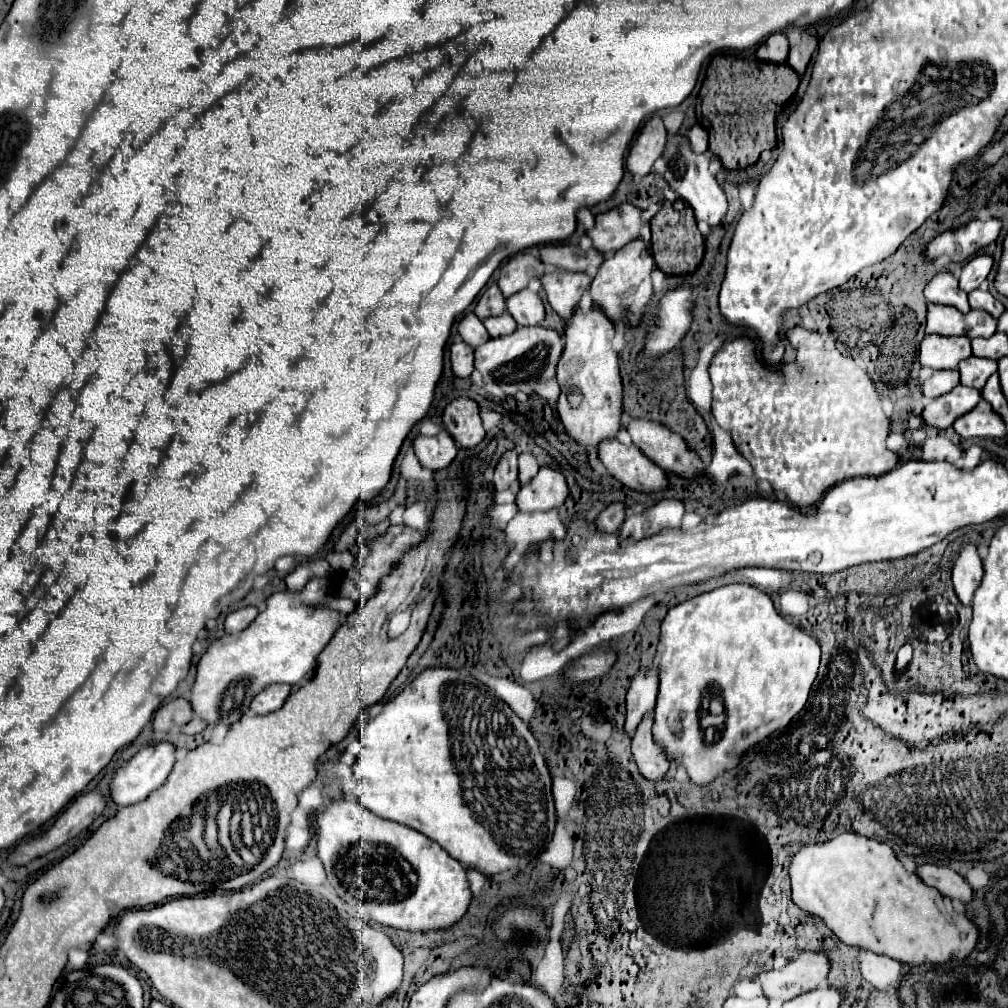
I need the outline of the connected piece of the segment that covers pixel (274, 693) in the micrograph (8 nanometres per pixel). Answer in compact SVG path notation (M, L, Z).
M269 684L253 698L251 710L255 714L271 714L285 704L289 694L291 694L289 684Z

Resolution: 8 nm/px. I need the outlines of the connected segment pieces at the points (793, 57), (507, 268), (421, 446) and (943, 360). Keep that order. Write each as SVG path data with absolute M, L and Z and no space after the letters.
M801 32L801 42L791 48L787 64L797 74L803 74L805 68L807 68L807 64L809 64L809 60L811 60L811 56L813 56L813 52L815 52L815 48L817 48L817 44L819 44L817 36L813 36L809 32Z
M519 252L501 268L497 284L503 296L509 298L511 294L523 290L531 278L539 278L543 274L545 274L543 262L535 254Z
M441 430L437 436L423 436L423 434L415 436L413 450L415 450L421 466L425 466L429 470L447 468L457 454L455 440L449 436L447 430Z
M925 336L919 346L919 360L933 370L957 368L957 364L971 356L971 342L967 336Z

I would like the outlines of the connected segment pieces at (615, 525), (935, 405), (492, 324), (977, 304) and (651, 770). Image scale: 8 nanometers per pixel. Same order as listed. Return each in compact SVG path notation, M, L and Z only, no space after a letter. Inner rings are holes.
M613 502L611 506L607 506L601 514L599 514L599 518L597 518L597 522L595 522L595 526L599 528L599 530L603 530L603 532L619 532L621 530L621 524L623 524L623 520L625 520L625 512L627 512L627 506L623 504L623 502Z
M965 386L953 388L953 392L935 398L929 406L923 410L923 420L929 426L935 428L949 428L959 416L971 412L981 402L981 392Z
M503 312L501 316L485 318L485 320L483 320L483 324L485 324L485 328L487 328L487 332L489 332L489 336L491 336L491 338L499 338L499 336L511 334L511 332L517 328L515 320L513 320L507 312Z
M987 290L971 292L969 294L969 304L971 304L971 308L979 308L979 310L989 312L993 318L999 318L1005 312L1005 306L995 296L991 296Z
M647 712L633 736L633 756L639 766L639 772L651 782L657 782L669 770L669 758L663 746L655 742L651 730L653 730L653 712Z

